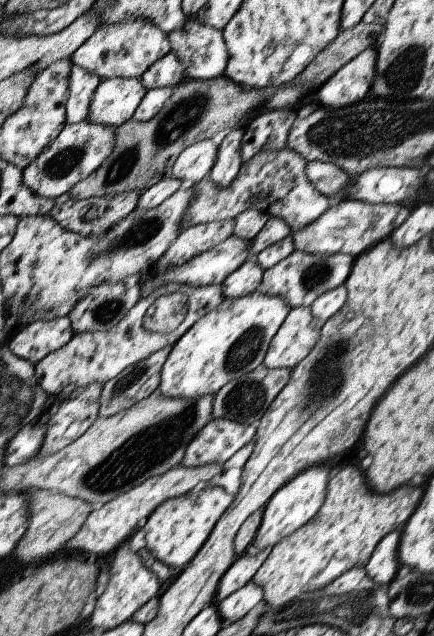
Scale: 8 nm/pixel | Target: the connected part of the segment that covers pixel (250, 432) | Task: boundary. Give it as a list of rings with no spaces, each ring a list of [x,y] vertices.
[[[212,417],[186,447],[182,465],[199,467],[210,463],[224,464],[242,446],[255,440],[256,431],[254,425]]]

